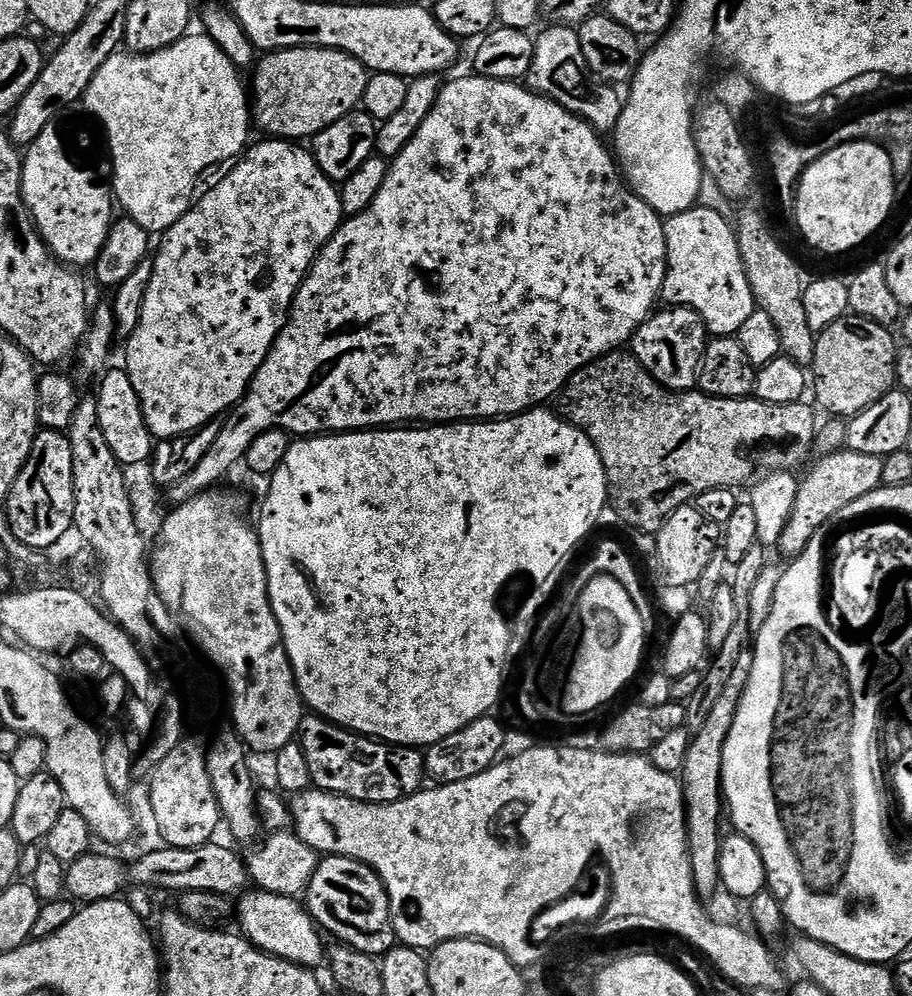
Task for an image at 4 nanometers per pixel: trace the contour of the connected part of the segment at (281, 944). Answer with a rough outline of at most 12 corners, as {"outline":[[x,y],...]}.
{"outline":[[239,897],[239,931],[261,952],[313,970],[325,937],[299,899]]}

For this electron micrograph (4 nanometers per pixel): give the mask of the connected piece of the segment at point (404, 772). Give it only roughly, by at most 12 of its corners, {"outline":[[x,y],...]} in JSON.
{"outline":[[300,721],[313,785],[389,804],[426,784],[424,752]]}

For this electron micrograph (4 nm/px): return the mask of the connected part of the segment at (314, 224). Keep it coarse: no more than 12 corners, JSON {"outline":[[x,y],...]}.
{"outline":[[253,143],[163,233],[126,371],[157,441],[243,400],[345,219]]}

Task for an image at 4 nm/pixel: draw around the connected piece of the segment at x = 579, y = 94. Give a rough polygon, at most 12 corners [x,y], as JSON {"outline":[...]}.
{"outline":[[572,26],[535,37],[527,87],[601,134],[615,133],[624,100],[590,81]]}

